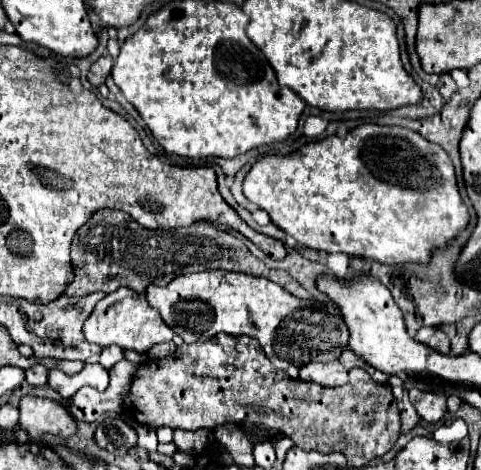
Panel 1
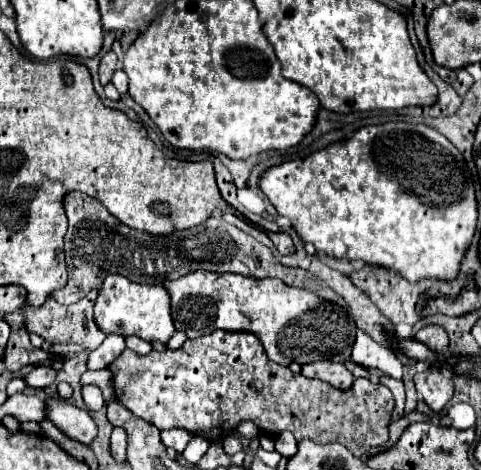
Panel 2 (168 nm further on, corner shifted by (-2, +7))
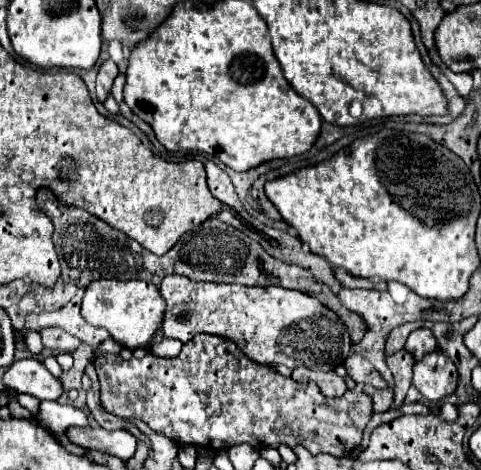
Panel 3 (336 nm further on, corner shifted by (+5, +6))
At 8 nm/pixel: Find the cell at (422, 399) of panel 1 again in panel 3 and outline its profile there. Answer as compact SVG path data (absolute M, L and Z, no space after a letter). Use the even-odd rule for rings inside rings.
M436 349L414 365L414 387L430 401L440 401L452 395L458 387L458 369L454 361Z

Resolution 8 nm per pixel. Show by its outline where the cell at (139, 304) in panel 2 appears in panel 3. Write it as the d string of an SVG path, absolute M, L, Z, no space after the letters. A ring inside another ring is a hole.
M100 279L100 281L92 281L86 287L82 299L82 317L96 327L104 327L124 347L138 349L138 347L146 347L146 343L158 331L164 315L164 307L166 303L160 297L158 287L152 283L146 283L142 279L128 279L128 281Z

